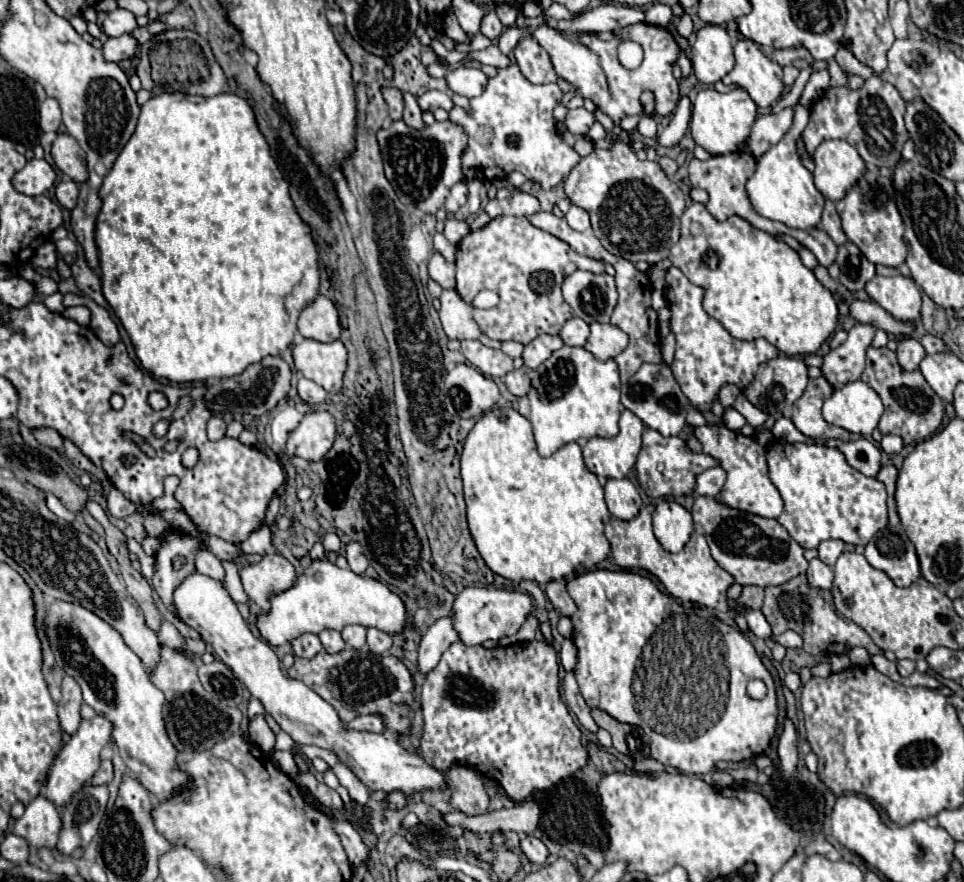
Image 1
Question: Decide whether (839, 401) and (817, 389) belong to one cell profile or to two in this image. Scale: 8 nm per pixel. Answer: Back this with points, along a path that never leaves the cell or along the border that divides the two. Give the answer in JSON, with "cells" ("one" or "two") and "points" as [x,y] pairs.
{"cells":"two","points":[[835,389],[832,396],[825,399],[822,408],[824,420],[828,424],[848,430],[853,437]]}

